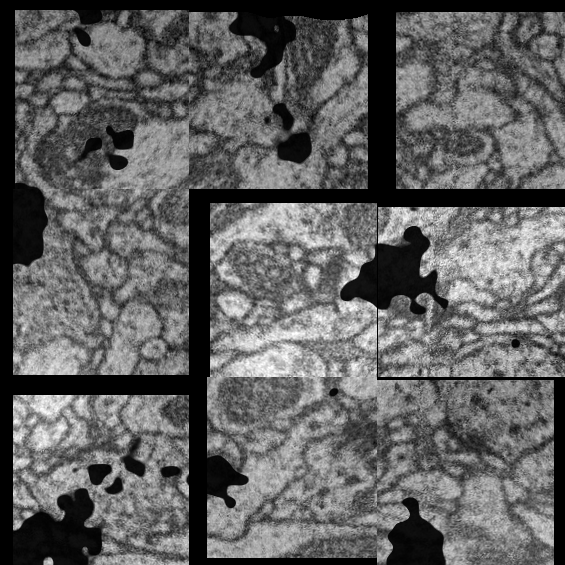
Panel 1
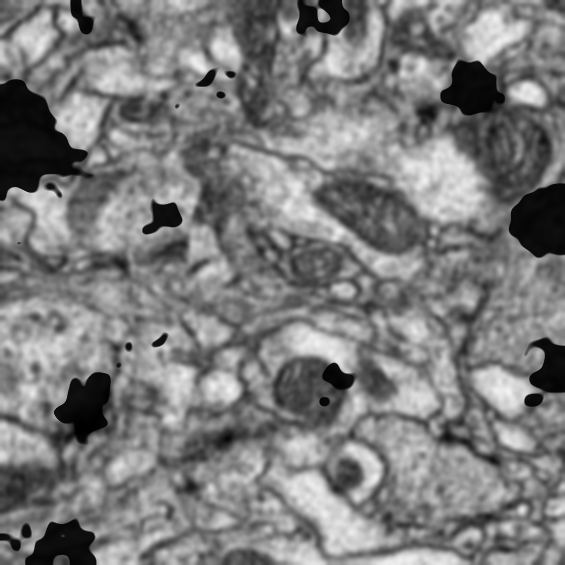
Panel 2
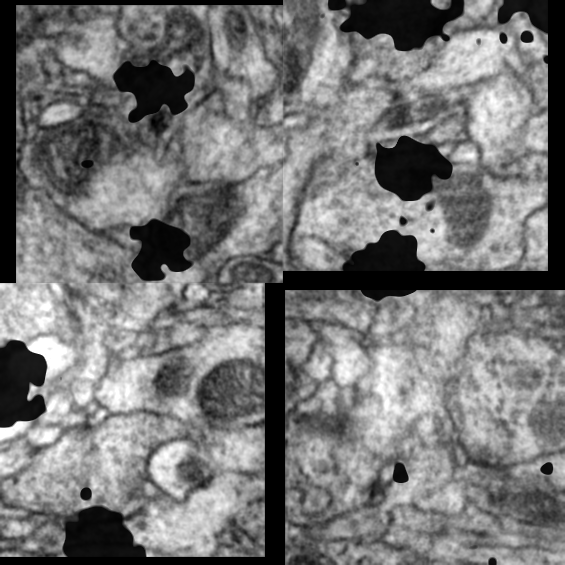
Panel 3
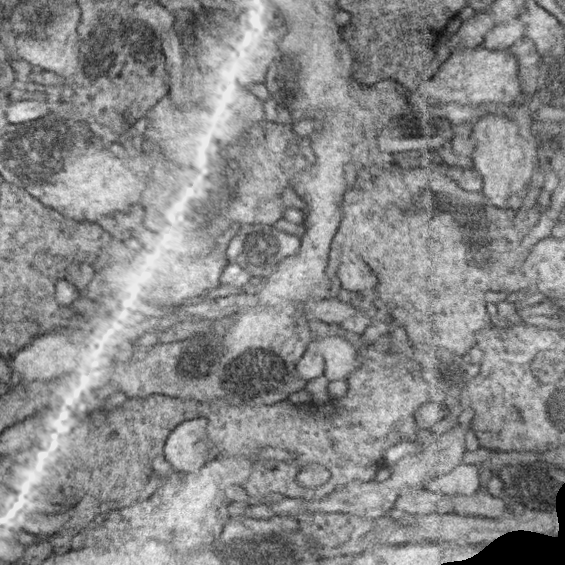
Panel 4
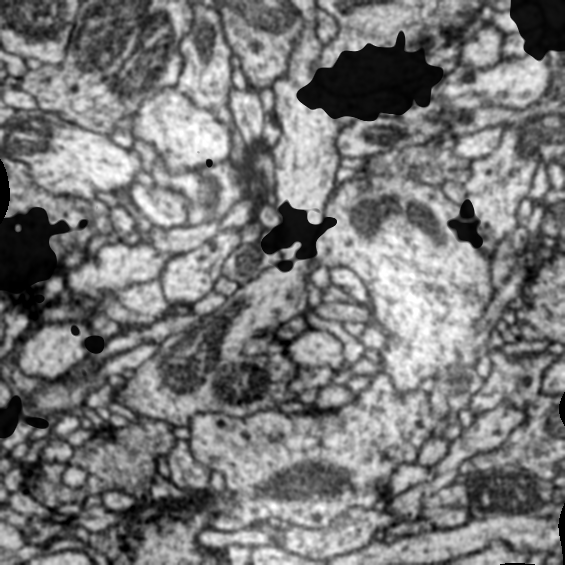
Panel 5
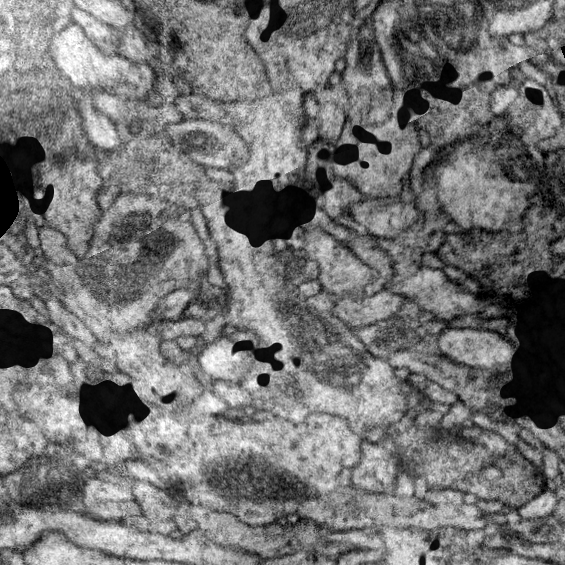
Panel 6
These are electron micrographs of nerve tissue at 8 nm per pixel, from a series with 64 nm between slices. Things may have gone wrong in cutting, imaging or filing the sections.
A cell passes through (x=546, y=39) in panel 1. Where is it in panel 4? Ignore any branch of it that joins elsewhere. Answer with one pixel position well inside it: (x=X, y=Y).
(x=502, y=37)

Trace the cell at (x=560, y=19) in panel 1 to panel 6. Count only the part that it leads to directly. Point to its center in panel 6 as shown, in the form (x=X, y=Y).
(x=112, y=13)

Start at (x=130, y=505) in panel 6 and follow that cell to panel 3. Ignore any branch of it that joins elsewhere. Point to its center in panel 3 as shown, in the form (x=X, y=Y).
(x=486, y=525)

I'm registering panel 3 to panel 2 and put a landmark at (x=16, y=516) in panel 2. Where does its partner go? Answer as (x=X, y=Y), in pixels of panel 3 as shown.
(x=551, y=533)

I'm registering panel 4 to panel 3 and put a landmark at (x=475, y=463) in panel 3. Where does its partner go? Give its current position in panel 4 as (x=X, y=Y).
(x=486, y=449)

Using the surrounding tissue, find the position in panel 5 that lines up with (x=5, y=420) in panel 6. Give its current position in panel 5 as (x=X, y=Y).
(x=548, y=433)

